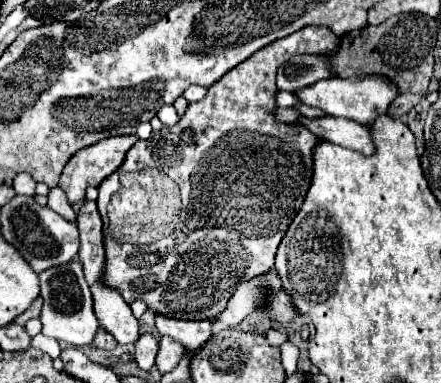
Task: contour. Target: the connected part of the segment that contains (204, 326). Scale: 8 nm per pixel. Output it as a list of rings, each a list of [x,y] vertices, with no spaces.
[[[155,316],[155,324],[157,330],[163,336],[171,336],[177,342],[181,342],[189,352],[197,352],[205,346],[205,342],[209,342],[209,338],[213,336],[211,328],[213,322],[211,320],[203,320],[203,322],[183,322],[183,320],[175,320],[175,318],[165,318],[165,316]]]

